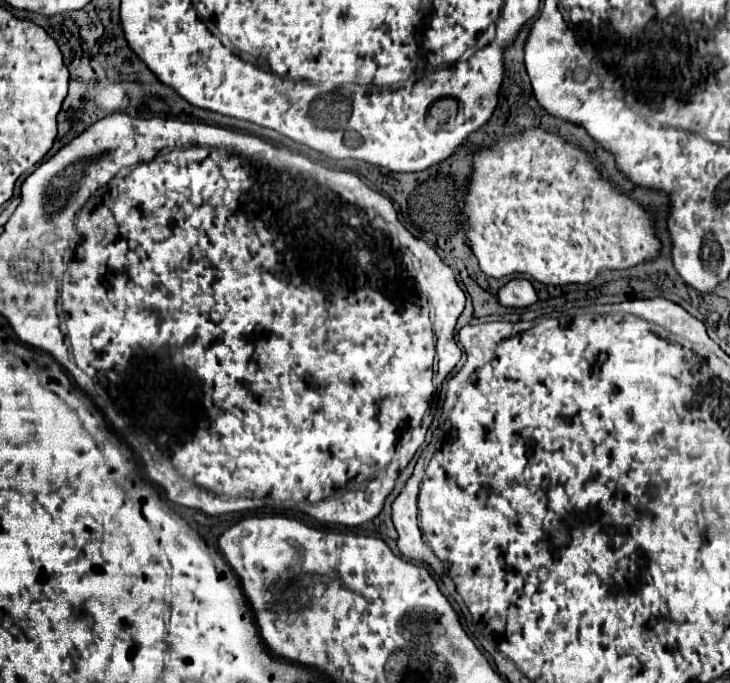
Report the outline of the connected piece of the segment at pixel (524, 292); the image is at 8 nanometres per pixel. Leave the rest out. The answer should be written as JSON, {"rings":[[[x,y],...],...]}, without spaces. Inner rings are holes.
{"rings":[[[514,278],[498,290],[498,300],[502,306],[526,308],[526,306],[534,304],[538,300],[538,296],[536,296],[536,290],[534,290],[530,280]]]}

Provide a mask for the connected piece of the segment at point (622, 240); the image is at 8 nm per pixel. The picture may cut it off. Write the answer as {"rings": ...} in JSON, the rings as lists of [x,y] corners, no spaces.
{"rings":[[[540,128],[524,130],[518,136],[504,136],[496,146],[474,154],[474,172],[470,178],[466,208],[468,240],[484,274],[502,278],[508,274],[528,274],[542,284],[586,284],[602,270],[622,270],[658,256],[660,242],[654,234],[654,220],[642,222],[650,212],[628,195],[612,192],[600,178],[592,160],[572,148],[556,134]]]}

